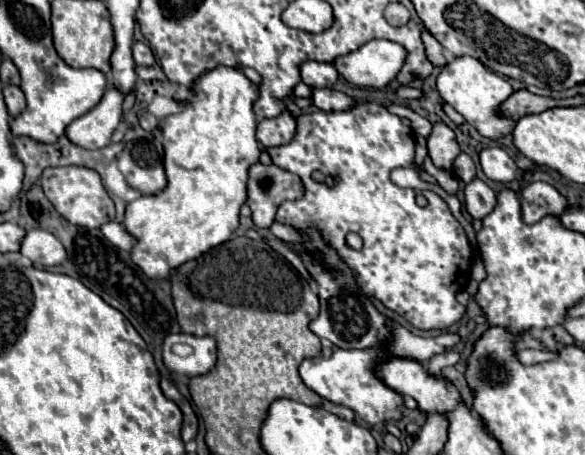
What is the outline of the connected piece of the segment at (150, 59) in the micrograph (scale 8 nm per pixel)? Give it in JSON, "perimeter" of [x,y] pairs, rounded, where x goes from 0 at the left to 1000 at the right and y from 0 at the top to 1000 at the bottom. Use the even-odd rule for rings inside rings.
{"perimeter":[[[232,90],[229,103],[226,103],[226,112],[229,112],[229,134],[232,134],[236,143],[250,143],[250,147],[263,143],[263,121],[260,121],[260,112],[256,112],[253,99]]]}

